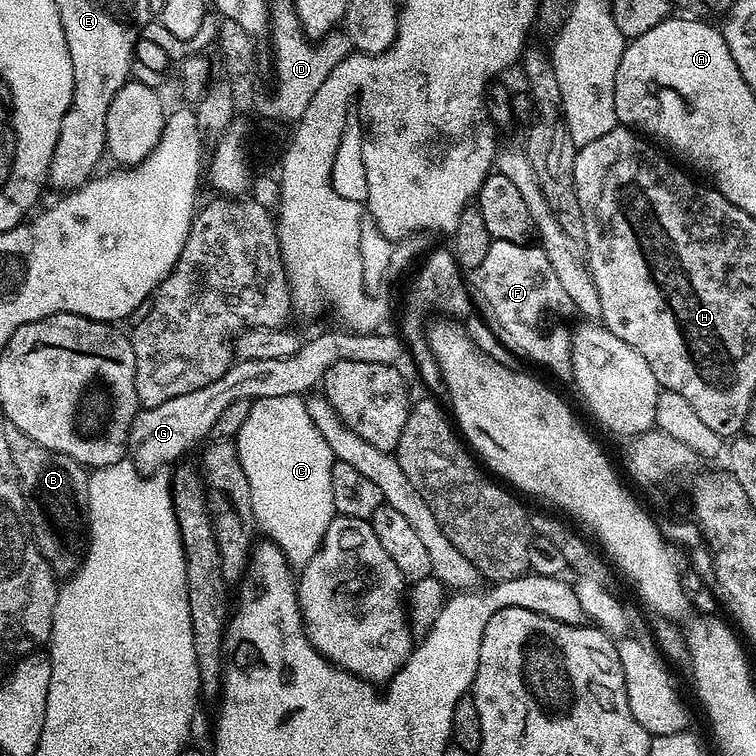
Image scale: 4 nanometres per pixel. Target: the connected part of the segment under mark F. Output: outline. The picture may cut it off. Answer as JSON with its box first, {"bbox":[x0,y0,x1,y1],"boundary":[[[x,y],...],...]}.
{"bbox":[466,240,574,378],"boundary":[[[493,240],[492,245],[487,251],[486,258],[483,259],[477,267],[469,271],[466,276],[466,292],[472,295],[472,300],[476,303],[475,311],[486,322],[486,326],[490,326],[490,330],[495,334],[501,342],[510,349],[517,357],[529,356],[536,364],[541,364],[544,368],[549,368],[556,376],[565,376],[565,378],[572,375],[572,333],[573,329],[568,328],[568,315],[573,315],[574,309],[568,303],[568,295],[566,290],[562,290],[561,284],[558,282],[558,277],[554,274],[554,270],[550,266],[550,258],[546,258],[546,254],[538,246],[533,246],[531,243],[525,242],[522,244],[515,244],[514,242],[506,242],[505,240]]]}

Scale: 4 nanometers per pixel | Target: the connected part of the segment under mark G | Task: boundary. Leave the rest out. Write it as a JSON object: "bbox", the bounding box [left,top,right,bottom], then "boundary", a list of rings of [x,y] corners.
{"bbox":[126,330,407,474],"boundary":[[[330,330],[309,341],[290,358],[237,359],[213,384],[202,386],[190,394],[170,398],[162,406],[137,411],[128,429],[126,452],[133,464],[144,474],[156,474],[167,464],[175,465],[203,436],[213,435],[218,418],[232,404],[262,398],[305,395],[323,381],[324,372],[338,361],[371,362],[374,365],[399,365],[406,358],[407,347],[397,334],[383,332],[355,333],[351,330]]]}

